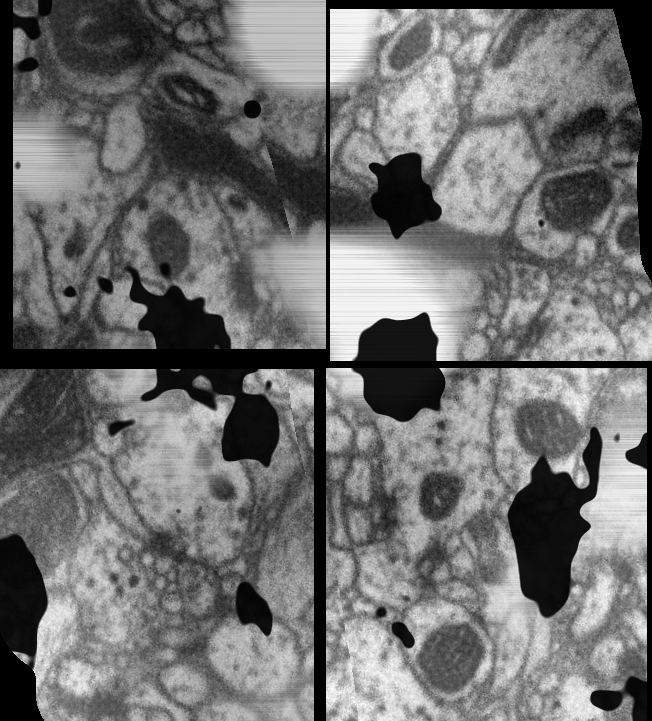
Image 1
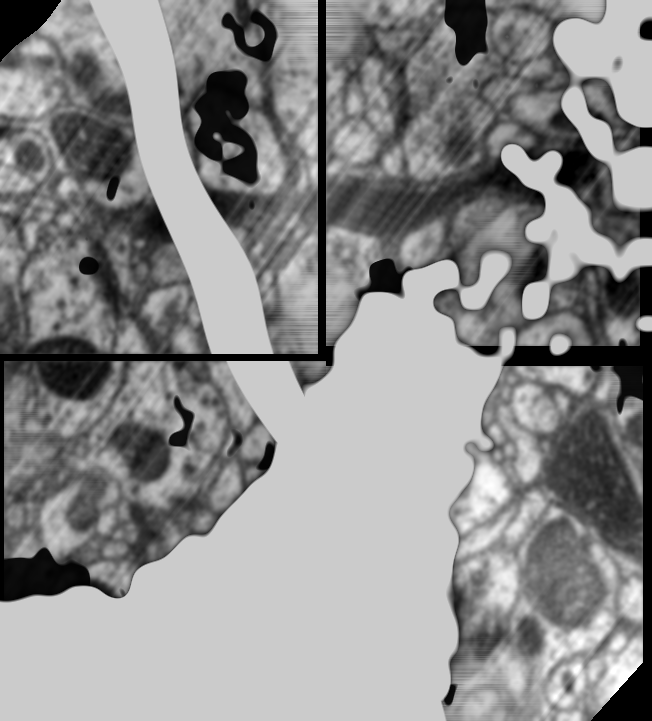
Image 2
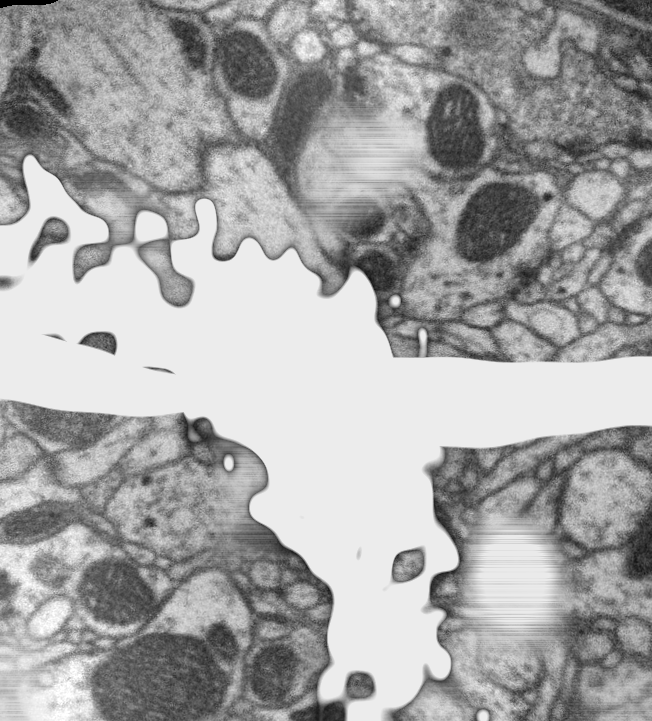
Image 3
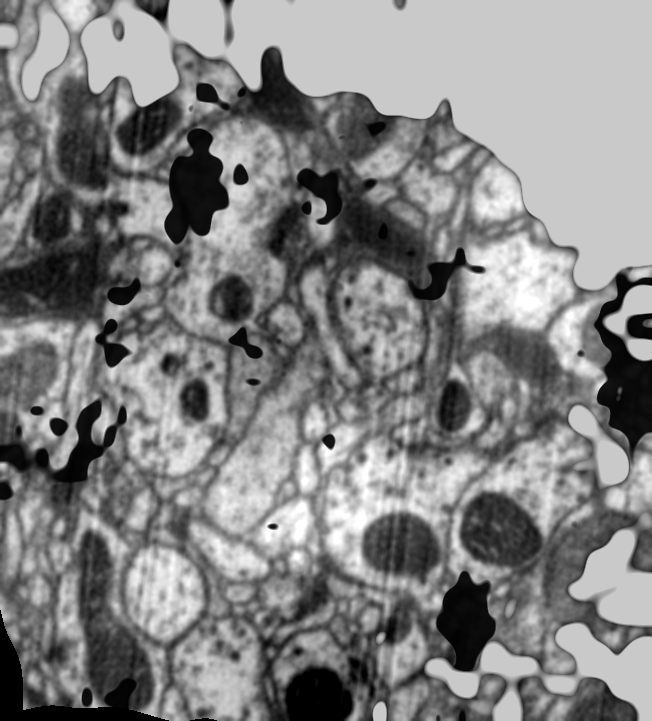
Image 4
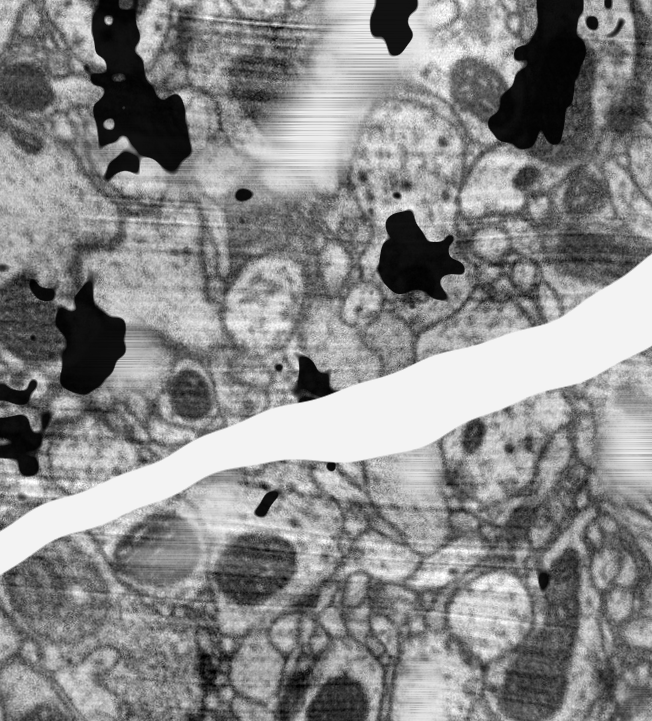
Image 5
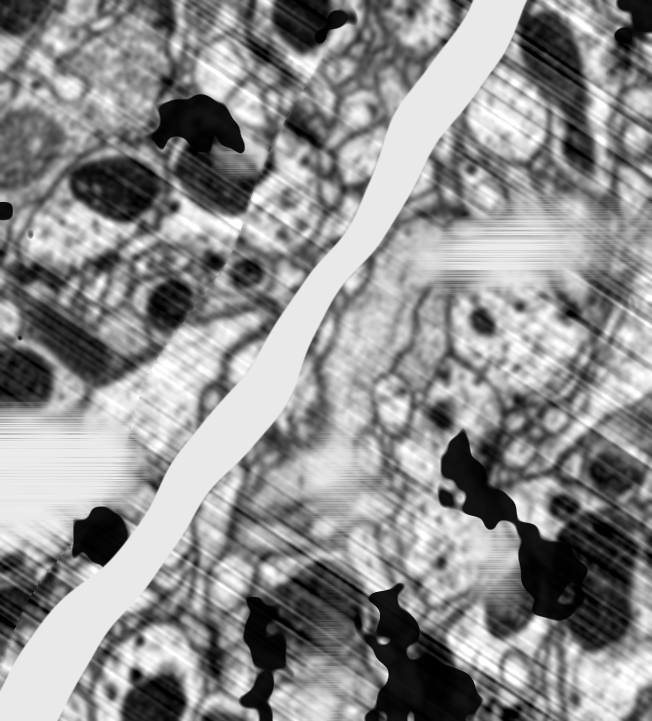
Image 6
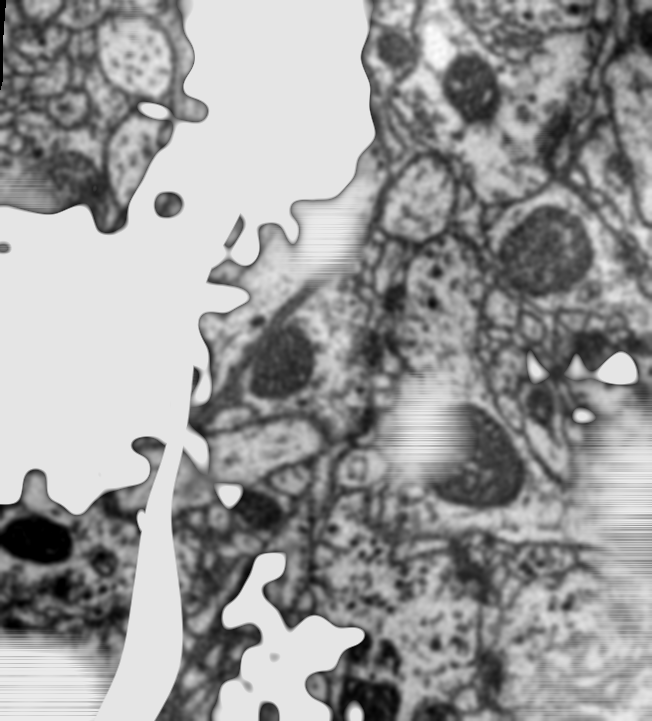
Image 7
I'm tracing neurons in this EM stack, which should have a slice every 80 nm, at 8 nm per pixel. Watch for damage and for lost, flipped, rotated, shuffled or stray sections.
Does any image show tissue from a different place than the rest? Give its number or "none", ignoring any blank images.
7

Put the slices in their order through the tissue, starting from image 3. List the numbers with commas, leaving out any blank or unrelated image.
3, 6, 5, 4, 2, 1

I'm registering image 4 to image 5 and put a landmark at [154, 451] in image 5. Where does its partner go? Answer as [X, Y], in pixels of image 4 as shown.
[490, 466]

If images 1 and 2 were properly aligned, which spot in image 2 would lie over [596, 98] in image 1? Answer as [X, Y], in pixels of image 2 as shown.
[96, 46]

